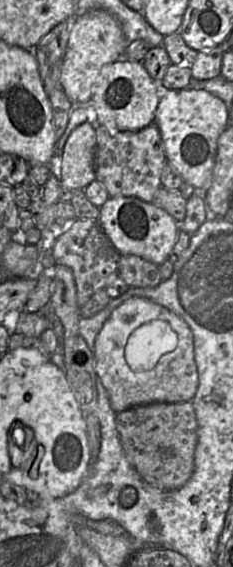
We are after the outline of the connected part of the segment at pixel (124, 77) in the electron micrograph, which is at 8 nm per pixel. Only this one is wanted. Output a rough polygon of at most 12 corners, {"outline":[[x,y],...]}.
{"outline":[[126,56],[105,65],[90,101],[110,131],[153,124],[157,83]]}

